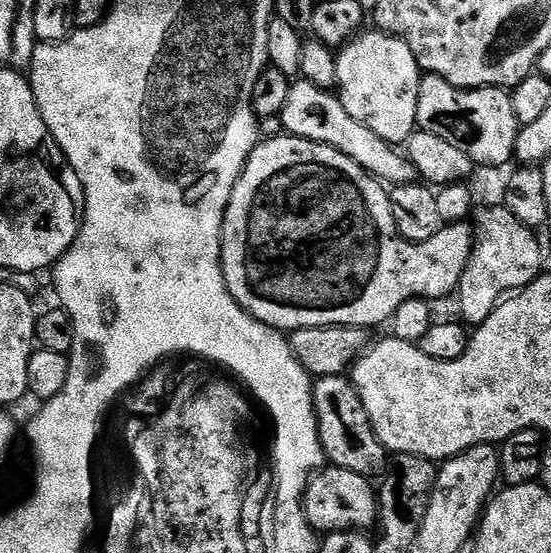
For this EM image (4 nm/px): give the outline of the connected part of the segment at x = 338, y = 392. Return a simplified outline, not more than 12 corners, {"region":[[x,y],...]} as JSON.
{"region":[[318,377],[311,406],[323,455],[368,478],[388,467],[355,386]]}

